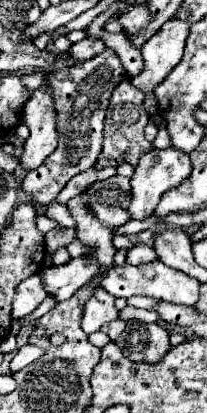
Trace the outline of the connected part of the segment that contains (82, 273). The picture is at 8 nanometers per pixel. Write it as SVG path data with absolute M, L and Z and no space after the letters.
M86 256L74 258L64 266L50 266L42 270L42 284L48 296L52 296L56 302L64 302L74 292L90 282L90 276L98 274L98 264L94 260L86 260Z

